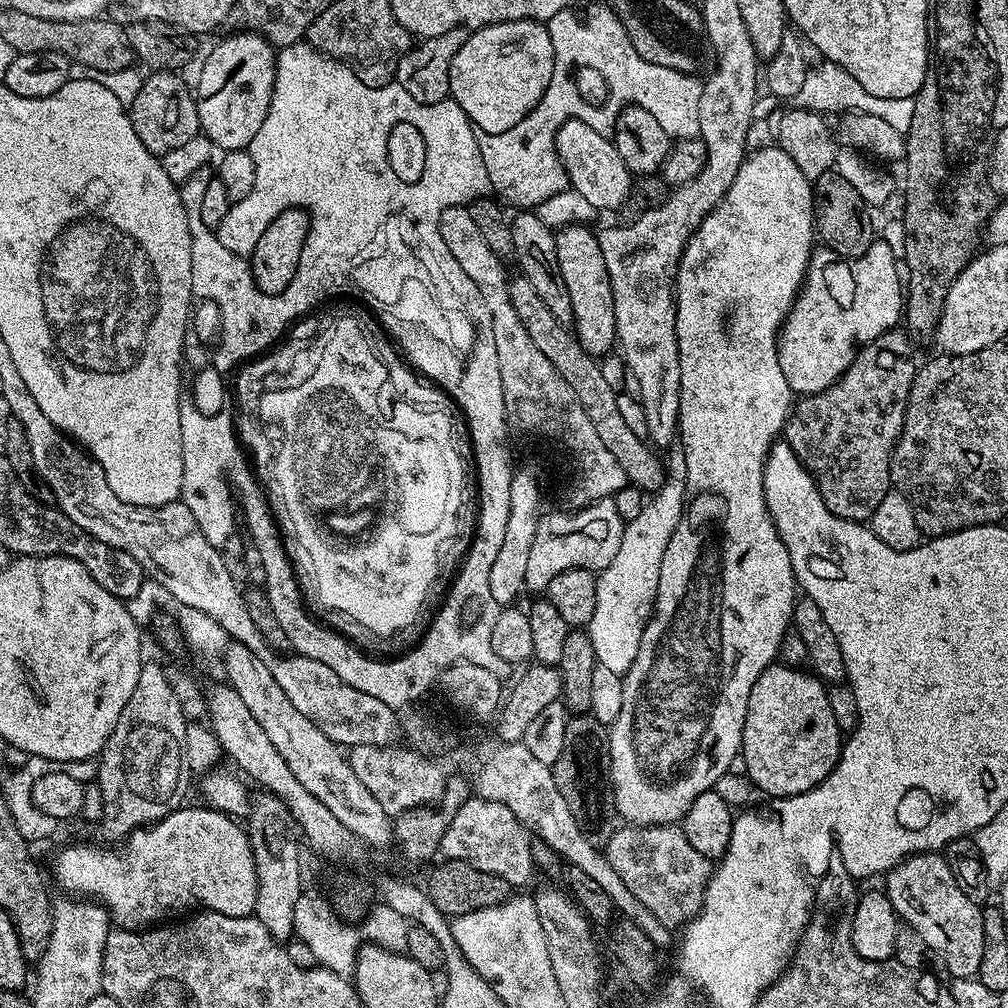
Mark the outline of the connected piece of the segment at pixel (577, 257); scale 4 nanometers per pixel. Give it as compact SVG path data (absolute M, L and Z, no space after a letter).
M573 223L556 232L558 266L562 270L562 282L570 294L572 323L576 341L592 356L603 358L611 348L617 347L614 322L614 294L610 286L610 274L606 270L606 258L602 258L600 237L587 223Z

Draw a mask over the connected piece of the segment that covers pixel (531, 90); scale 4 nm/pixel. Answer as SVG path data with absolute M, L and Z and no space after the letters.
M541 21L498 22L475 29L454 56L450 96L481 133L502 134L518 126L538 106L553 70L554 46Z

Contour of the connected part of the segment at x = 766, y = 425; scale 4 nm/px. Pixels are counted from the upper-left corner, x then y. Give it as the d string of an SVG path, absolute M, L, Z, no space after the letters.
M779 146L760 148L753 156L751 153L751 155L745 159L744 163L741 164L734 178L734 182L724 196L723 202L720 203L703 222L701 222L696 228L696 231L692 233L692 237L688 239L688 245L684 248L684 253L680 259L680 269L676 271L676 337L678 338L678 350L680 351L680 419L678 421L678 440L679 443L684 443L684 468L682 467L682 472L686 477L686 492L690 499L687 501L684 517L678 522L678 526L670 538L670 546L665 547L666 554L662 554L662 574L656 578L656 607L652 609L649 622L644 628L642 642L638 646L638 658L634 658L634 666L630 666L630 670L624 675L624 685L622 686L622 714L618 714L618 718L610 725L610 731L608 733L610 754L612 755L612 785L614 786L616 811L621 817L624 815L625 818L628 819L625 821L632 826L647 826L650 824L675 825L677 822L683 821L684 815L690 810L690 806L694 800L703 792L713 791L713 789L717 787L716 783L718 783L724 775L729 775L733 760L741 755L740 739L742 738L742 730L744 729L746 706L750 702L750 690L754 686L754 682L758 682L758 674L762 674L762 670L769 668L777 659L779 643L782 642L784 633L790 629L790 625L794 620L794 609L798 599L798 585L796 582L796 575L792 569L792 563L790 562L790 554L786 550L782 538L776 533L776 527L772 521L772 516L769 514L768 507L766 506L766 498L764 497L764 464L768 460L768 451L771 450L774 441L779 437L776 435L778 435L779 432L781 435L781 433L785 431L789 415L794 407L794 393L790 385L786 382L786 374L782 374L782 366L778 358L778 337L780 334L780 327L782 327L785 320L788 319L788 311L792 309L792 303L796 300L797 294L800 293L800 285L804 282L804 271L808 268L808 258L814 250L814 243L812 244L812 238L814 240L812 192L813 185L802 174L802 170L798 170L798 166L794 166L794 160L785 154Z

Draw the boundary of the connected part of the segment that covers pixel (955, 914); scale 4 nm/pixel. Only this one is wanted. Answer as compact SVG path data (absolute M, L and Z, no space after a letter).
M939 851L917 852L915 856L904 857L891 872L887 873L886 880L886 891L897 917L914 930L918 930L918 934L922 934L922 939L929 944L930 950L934 950L934 954L938 954L938 958L943 962L944 972L957 980L975 977L982 963L982 908L981 905L976 905L979 903L973 897L960 889L947 859Z

